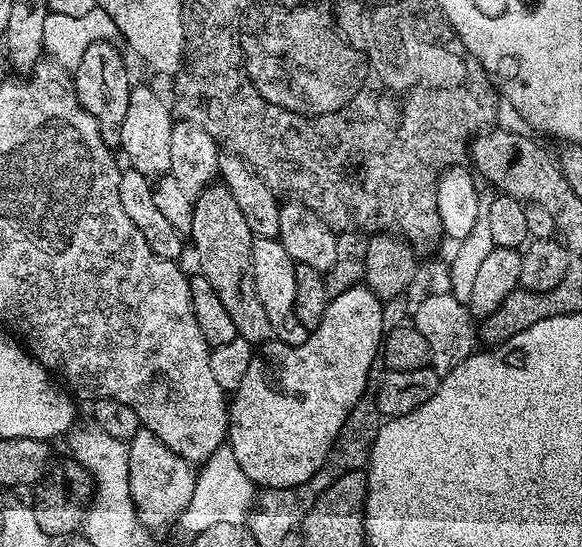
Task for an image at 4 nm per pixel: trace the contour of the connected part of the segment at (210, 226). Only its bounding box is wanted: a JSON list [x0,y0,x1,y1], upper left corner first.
[191,184,274,347]

